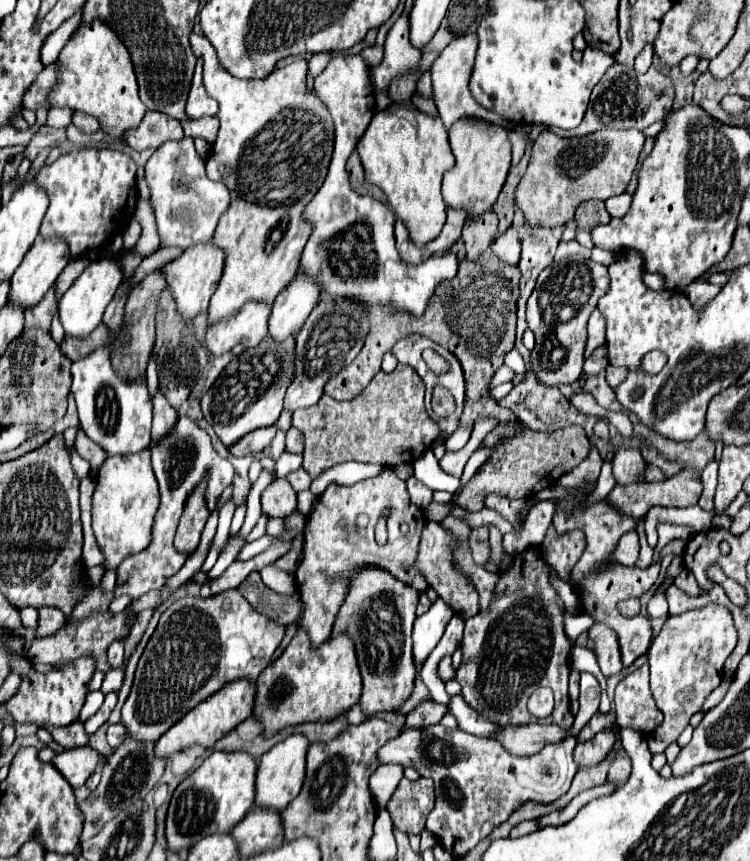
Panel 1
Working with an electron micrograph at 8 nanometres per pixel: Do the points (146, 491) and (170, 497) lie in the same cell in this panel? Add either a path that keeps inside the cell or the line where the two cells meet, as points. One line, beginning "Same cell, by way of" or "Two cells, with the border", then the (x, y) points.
Two cells, with the border (146, 548), (152, 542), (152, 529), (160, 506), (158, 482), (153, 472), (151, 450), (148, 448)

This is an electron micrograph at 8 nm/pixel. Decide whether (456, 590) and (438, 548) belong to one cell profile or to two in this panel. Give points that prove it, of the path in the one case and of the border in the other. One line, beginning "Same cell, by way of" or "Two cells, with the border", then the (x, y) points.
Same cell, by way of (445, 569)

